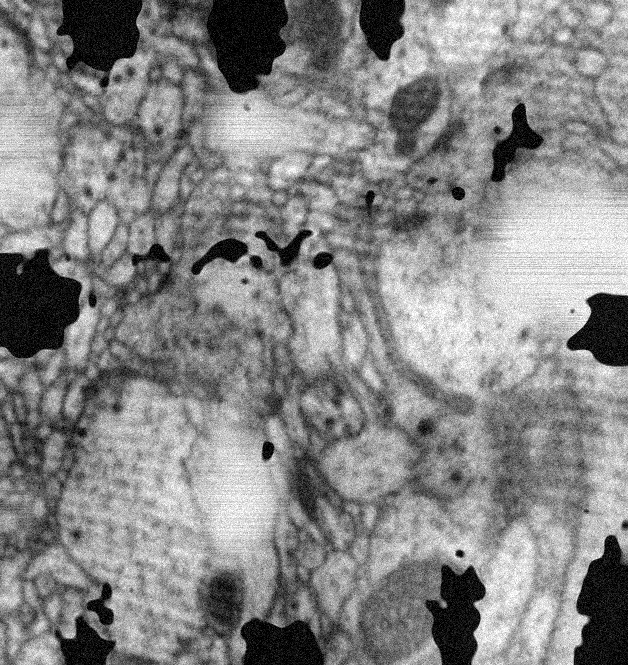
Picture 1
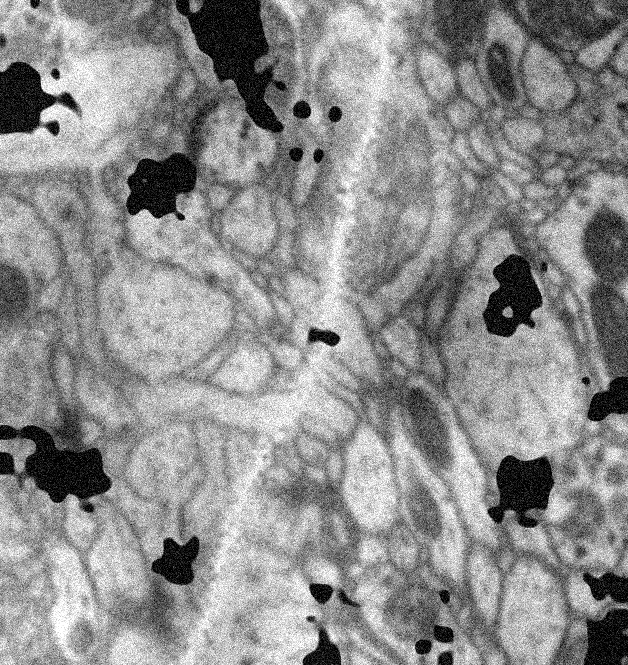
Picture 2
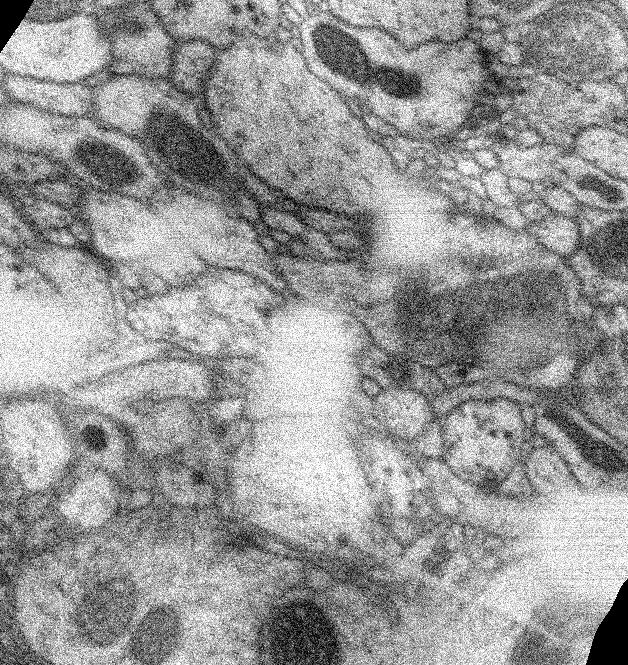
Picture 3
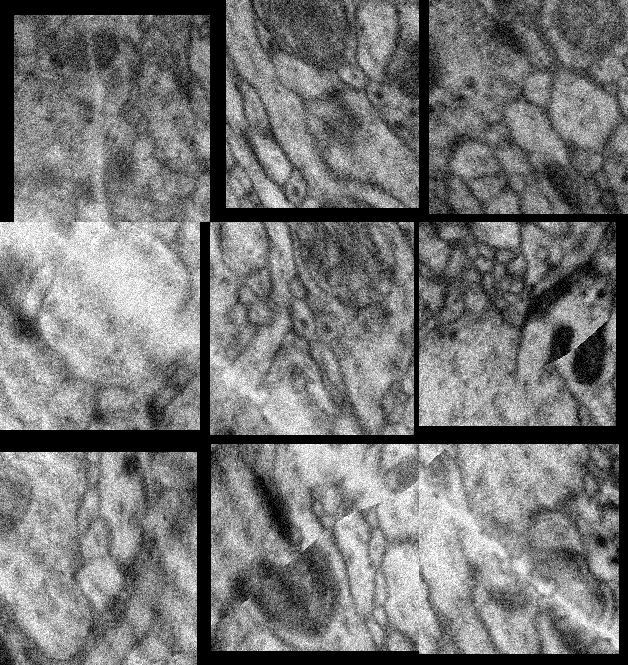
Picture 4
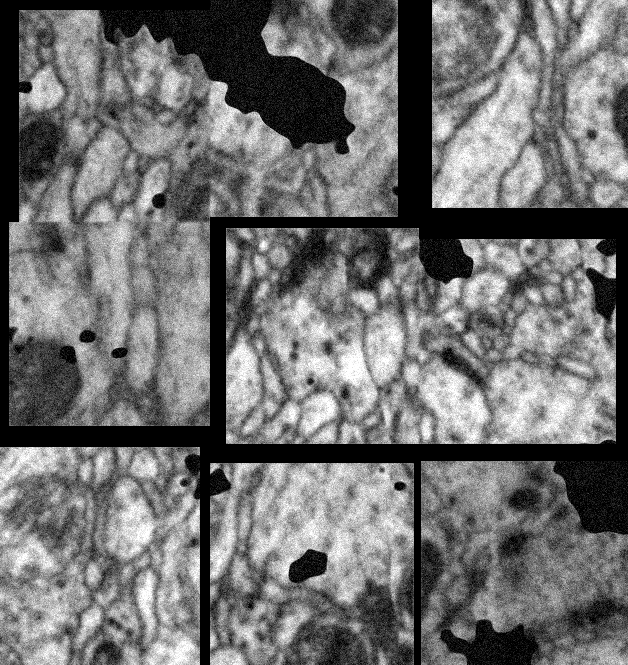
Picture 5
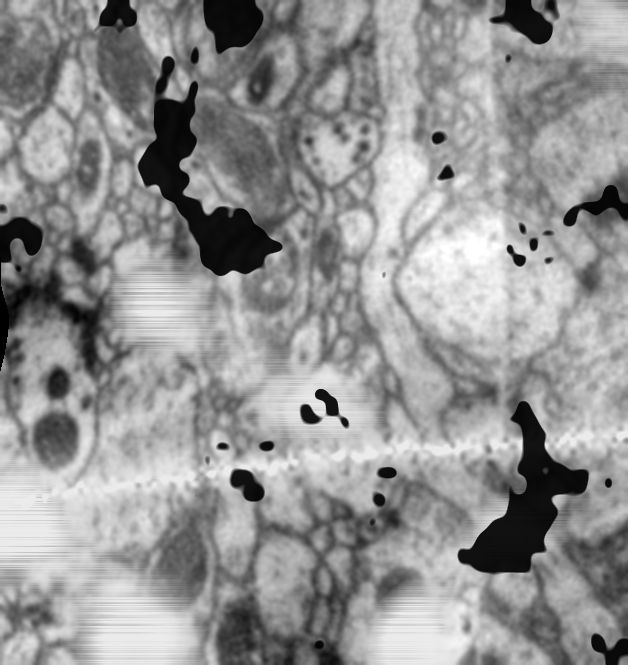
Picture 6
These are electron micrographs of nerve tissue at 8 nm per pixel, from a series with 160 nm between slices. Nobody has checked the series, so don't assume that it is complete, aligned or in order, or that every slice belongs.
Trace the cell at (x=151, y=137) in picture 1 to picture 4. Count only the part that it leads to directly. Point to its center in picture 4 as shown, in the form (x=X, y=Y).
(x=377, y=23)

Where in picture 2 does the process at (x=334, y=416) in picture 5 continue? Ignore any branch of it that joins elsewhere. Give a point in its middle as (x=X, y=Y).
(x=441, y=78)

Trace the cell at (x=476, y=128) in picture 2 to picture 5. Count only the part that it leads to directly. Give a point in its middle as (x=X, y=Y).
(x=481, y=290)

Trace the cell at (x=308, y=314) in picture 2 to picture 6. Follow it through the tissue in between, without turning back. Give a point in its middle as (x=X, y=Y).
(x=305, y=349)

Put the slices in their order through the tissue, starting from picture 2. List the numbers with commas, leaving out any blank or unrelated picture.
2, 3, 6, 4, 5, 1

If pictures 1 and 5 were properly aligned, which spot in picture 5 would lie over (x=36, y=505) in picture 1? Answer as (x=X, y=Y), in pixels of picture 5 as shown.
(x=224, y=517)

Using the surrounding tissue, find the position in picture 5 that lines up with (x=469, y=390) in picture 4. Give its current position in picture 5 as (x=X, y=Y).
(x=556, y=429)

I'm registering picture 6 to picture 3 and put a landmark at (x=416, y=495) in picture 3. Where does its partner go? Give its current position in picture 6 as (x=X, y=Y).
(x=421, y=171)

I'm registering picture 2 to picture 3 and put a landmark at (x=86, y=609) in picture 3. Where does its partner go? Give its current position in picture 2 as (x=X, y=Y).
(x=1, y=508)

